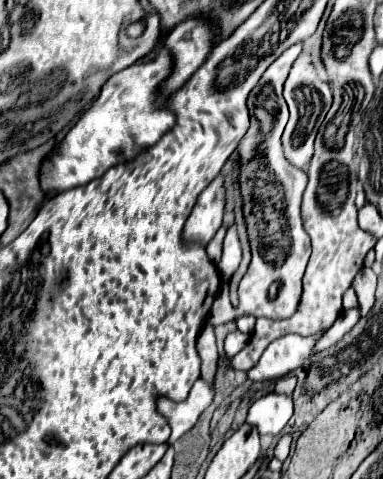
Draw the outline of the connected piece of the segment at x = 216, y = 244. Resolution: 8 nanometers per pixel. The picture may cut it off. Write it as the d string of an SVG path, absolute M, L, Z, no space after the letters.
M221 226L220 230L214 234L210 244L206 246L206 251L212 263L218 264L222 255L223 240L226 235L226 226Z

